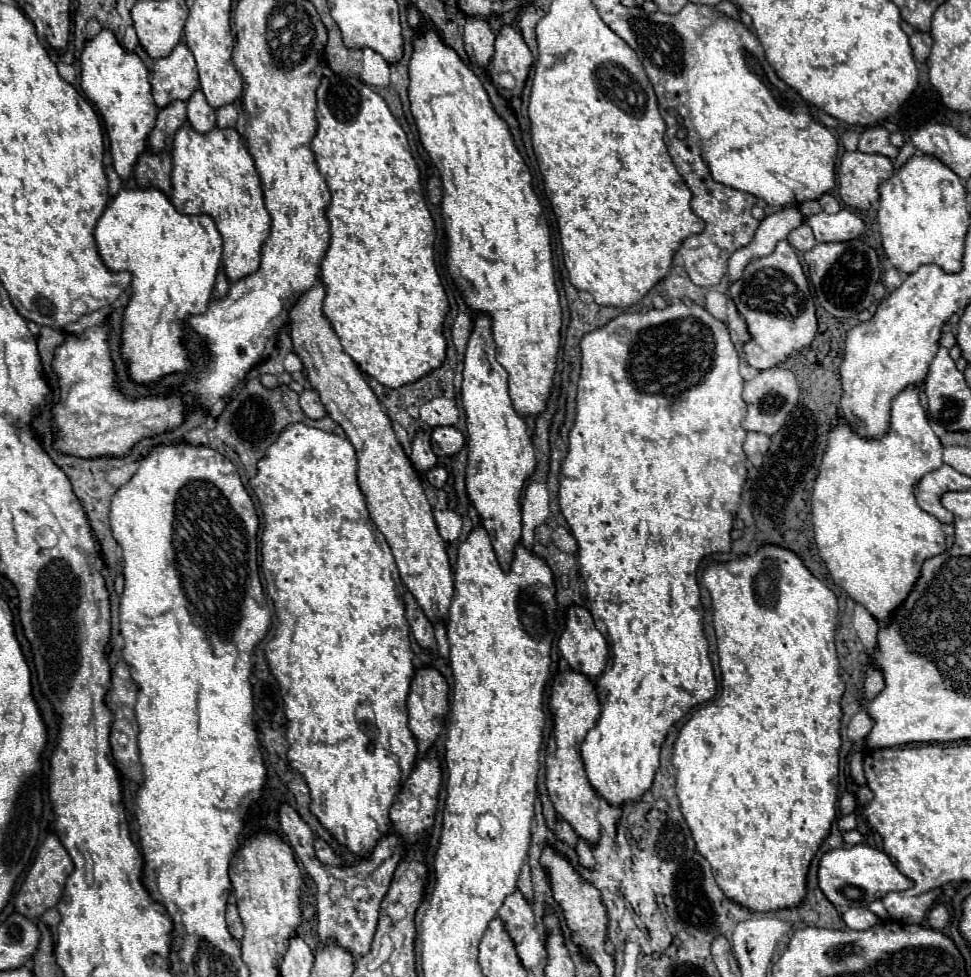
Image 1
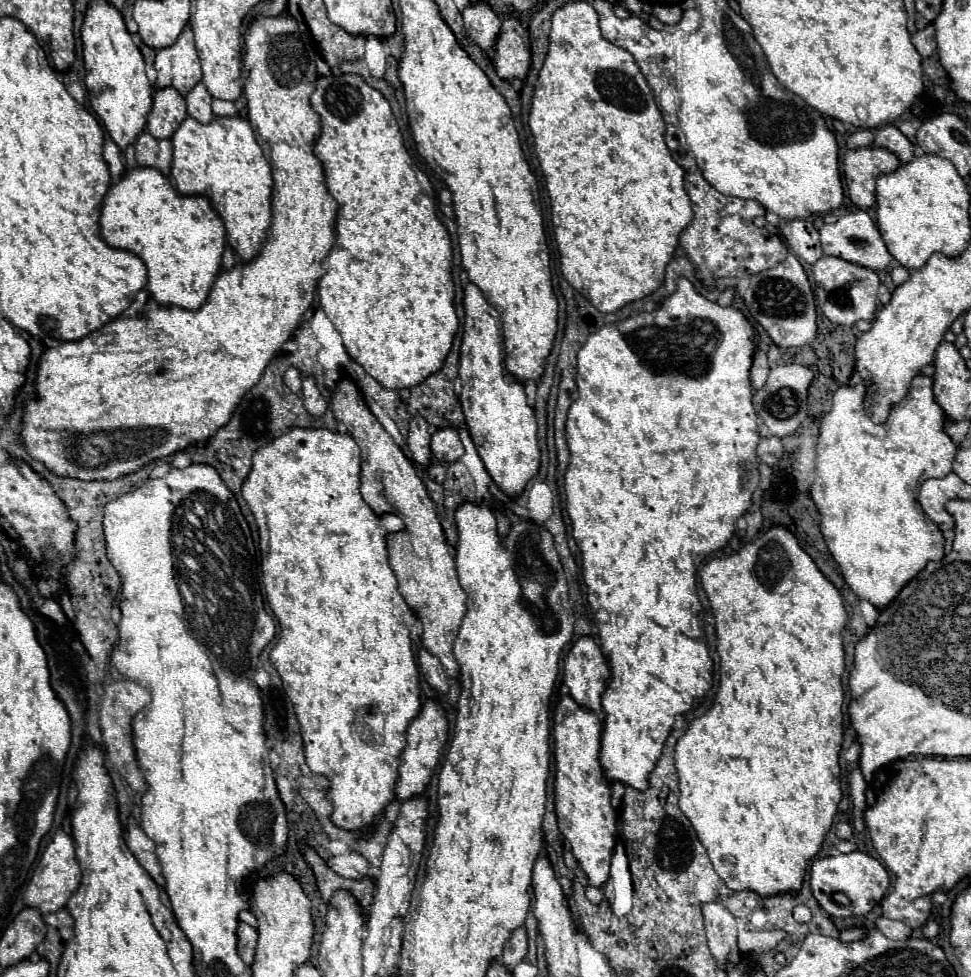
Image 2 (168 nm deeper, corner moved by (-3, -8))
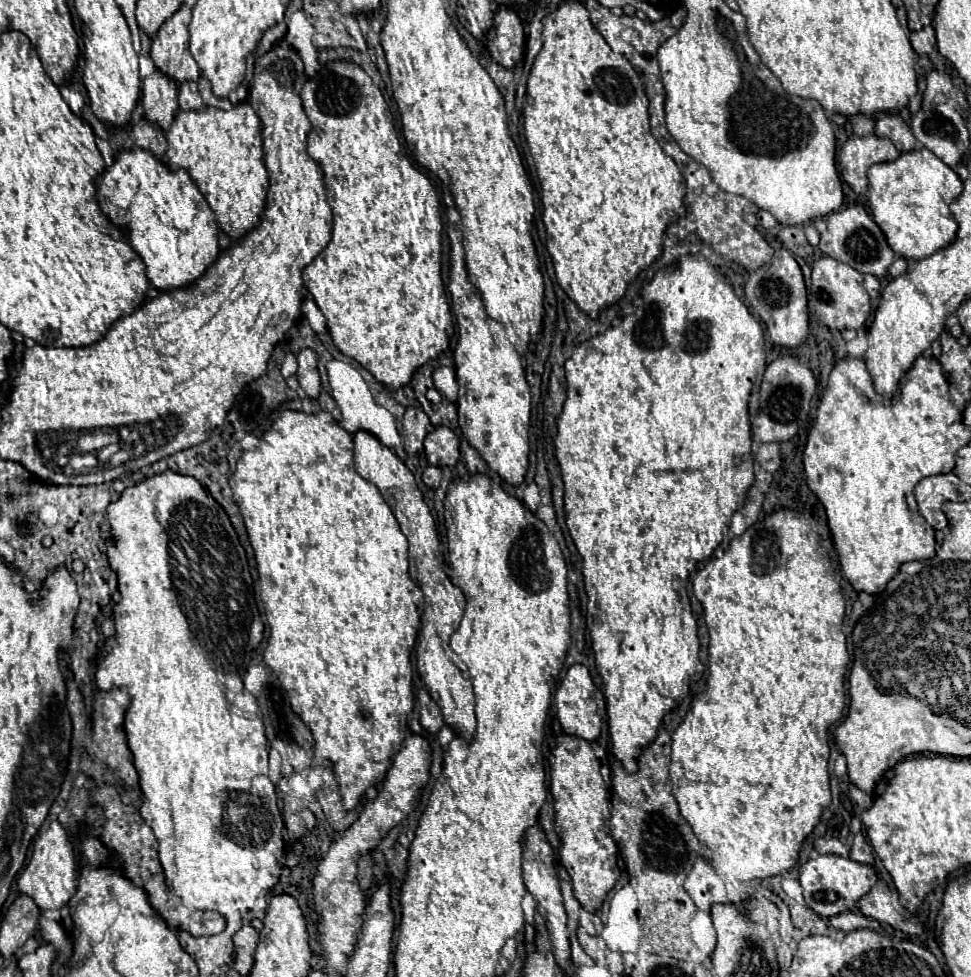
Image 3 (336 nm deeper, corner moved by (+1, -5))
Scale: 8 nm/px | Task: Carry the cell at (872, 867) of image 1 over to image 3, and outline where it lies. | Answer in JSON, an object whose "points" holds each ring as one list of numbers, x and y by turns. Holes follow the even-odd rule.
{"points":[[818,855,814,859,808,859,800,867,800,877,798,877,804,893,806,905,818,913,820,917,832,917,844,911,854,911,856,903,862,895,866,895,872,885,876,883,876,871,870,865,858,863,850,857,840,857,840,855]]}

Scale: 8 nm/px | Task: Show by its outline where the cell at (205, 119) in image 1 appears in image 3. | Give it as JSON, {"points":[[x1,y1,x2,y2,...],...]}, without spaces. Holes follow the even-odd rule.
{"points":[[194,81,180,83,180,89,178,89,178,105,180,105,182,111,198,111,198,109,204,107,204,101,200,97,198,85]]}

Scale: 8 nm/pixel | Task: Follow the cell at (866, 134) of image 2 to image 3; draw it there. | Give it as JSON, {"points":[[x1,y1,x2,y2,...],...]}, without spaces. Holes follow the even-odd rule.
{"points":[[850,117,852,125,854,125,854,135,864,137,864,135,872,135,874,133,874,119,868,117]]}

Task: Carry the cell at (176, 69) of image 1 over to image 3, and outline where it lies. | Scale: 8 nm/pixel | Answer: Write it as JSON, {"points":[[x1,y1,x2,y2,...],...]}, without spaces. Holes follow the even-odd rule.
{"points":[[182,5,152,39,150,57,158,71,162,71,174,83,190,81,198,75,198,65,188,51,188,23,192,11]]}

